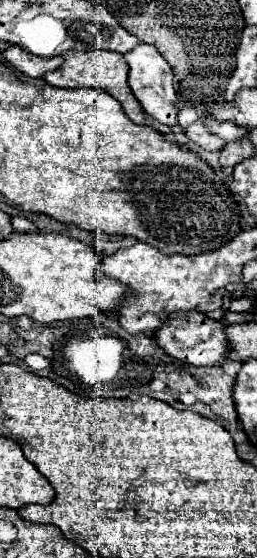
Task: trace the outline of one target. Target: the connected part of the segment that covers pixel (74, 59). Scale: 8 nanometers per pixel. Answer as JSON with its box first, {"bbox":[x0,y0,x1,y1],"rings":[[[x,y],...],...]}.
{"bbox":[44,51,146,123],"rings":[[[66,51],[66,53],[62,53],[62,57],[64,57],[64,63],[58,69],[44,75],[46,83],[50,83],[54,87],[98,87],[98,89],[110,93],[116,101],[120,101],[124,113],[134,123],[146,121],[146,113],[142,111],[140,103],[136,101],[136,97],[132,95],[132,91],[128,87],[128,63],[124,61],[122,55],[118,55],[114,51]]]}

